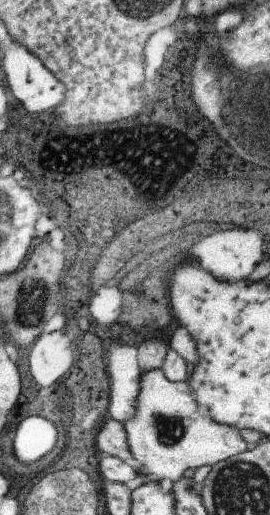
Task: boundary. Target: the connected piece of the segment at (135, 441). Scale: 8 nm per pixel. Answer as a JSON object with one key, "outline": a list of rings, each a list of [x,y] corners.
{"outline":[[[162,368],[145,371],[140,378],[140,391],[136,402],[136,413],[124,422],[128,443],[135,459],[140,461],[140,474],[147,474],[155,482],[171,480],[177,482],[189,469],[213,466],[228,458],[240,455],[252,446],[243,438],[238,428],[214,421],[200,408],[196,394],[187,381],[171,382]]]}

